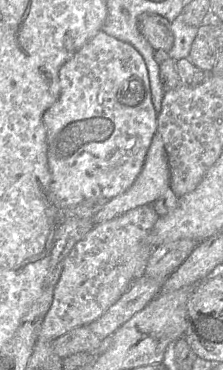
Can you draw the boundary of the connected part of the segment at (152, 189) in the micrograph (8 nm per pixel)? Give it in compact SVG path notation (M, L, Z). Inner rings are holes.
M156 132L138 177L125 192L110 199L92 220L95 225L112 220L142 205L152 205L170 188L168 157L162 136Z

